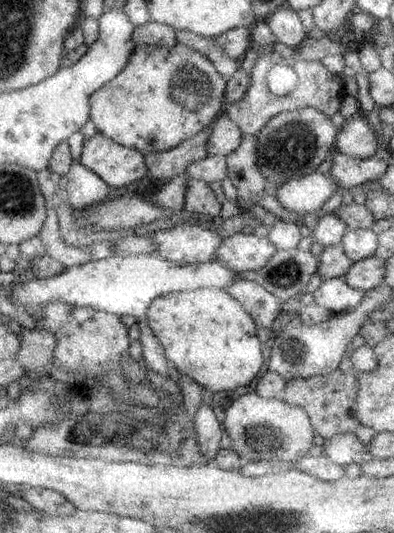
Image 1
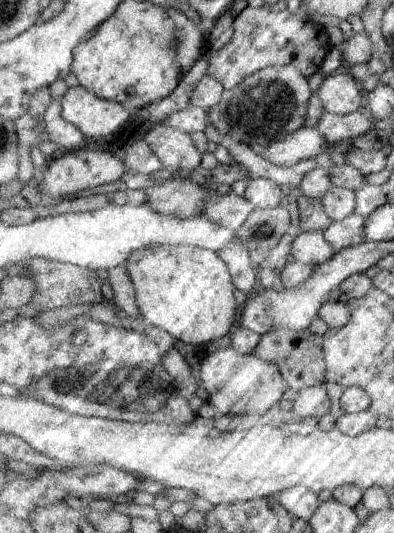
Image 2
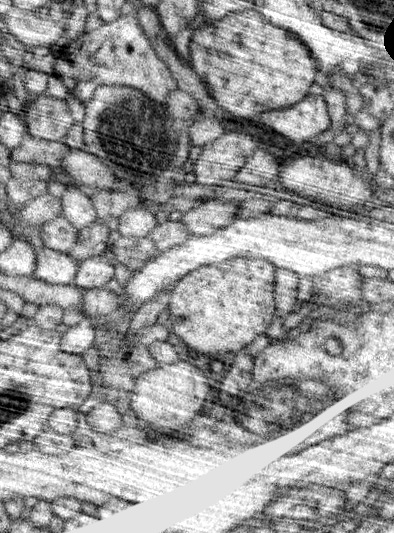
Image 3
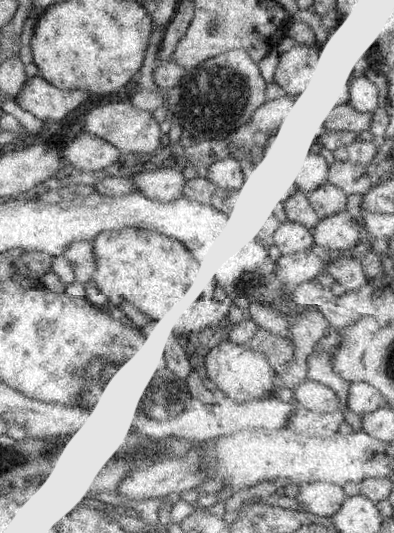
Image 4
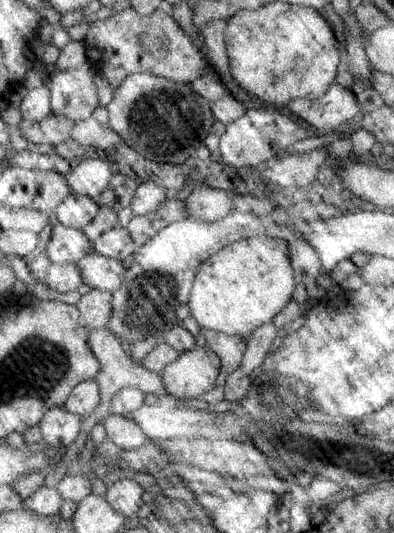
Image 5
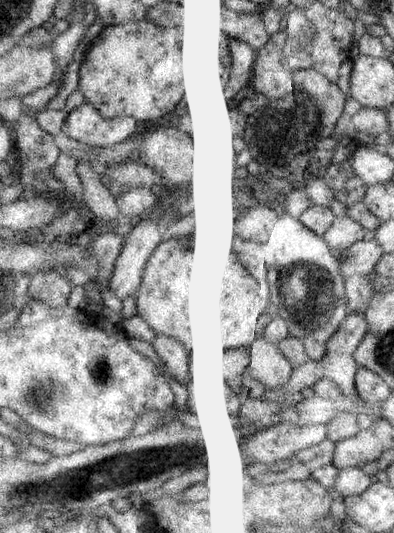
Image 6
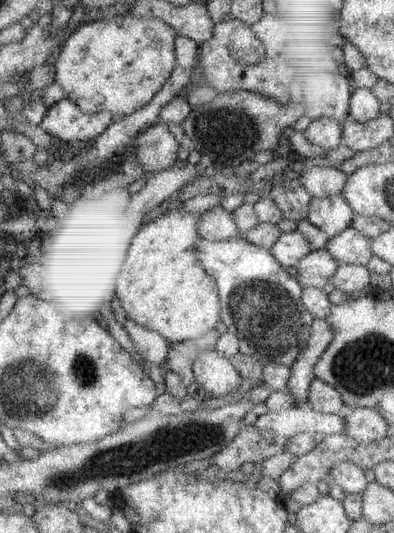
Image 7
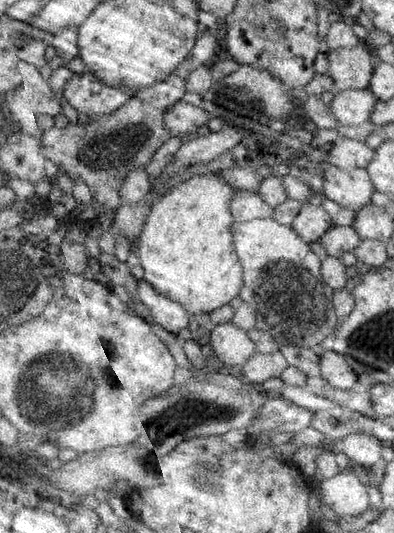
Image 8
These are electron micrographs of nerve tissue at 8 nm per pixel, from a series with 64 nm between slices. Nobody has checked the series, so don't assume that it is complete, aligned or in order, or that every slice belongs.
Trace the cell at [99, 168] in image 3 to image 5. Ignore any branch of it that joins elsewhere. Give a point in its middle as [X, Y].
[88, 133]

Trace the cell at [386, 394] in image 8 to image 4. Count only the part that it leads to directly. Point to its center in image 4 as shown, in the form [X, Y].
[387, 424]

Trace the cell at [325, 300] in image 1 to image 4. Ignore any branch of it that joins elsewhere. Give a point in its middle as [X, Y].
[292, 237]

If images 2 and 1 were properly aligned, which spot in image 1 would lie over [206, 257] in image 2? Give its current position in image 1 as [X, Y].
[231, 302]

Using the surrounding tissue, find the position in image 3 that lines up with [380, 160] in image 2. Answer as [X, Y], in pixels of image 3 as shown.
[17, 191]

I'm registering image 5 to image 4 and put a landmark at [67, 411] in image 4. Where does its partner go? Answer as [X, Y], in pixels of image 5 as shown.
[347, 420]

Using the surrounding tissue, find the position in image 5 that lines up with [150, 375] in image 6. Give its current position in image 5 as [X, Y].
[282, 355]

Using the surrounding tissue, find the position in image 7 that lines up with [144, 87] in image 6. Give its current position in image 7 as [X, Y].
[118, 81]

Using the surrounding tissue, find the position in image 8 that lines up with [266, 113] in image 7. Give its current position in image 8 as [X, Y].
[286, 88]

